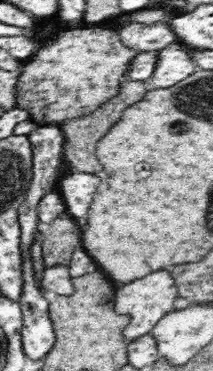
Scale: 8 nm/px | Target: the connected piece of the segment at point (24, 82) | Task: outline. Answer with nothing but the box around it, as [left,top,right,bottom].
[16,24,137,125]

